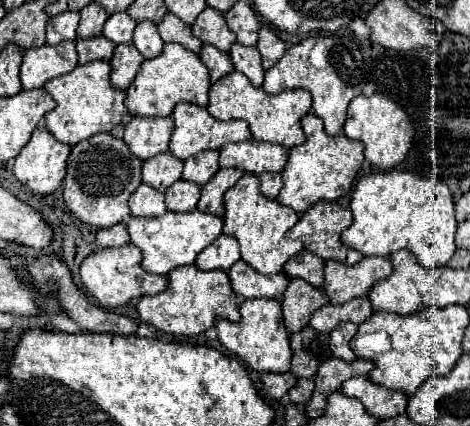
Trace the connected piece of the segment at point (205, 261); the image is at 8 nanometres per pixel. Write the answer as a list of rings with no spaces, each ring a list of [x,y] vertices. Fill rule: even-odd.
[[[220,234],[214,240],[214,244],[210,244],[210,248],[204,248],[198,254],[194,264],[200,270],[228,270],[238,258],[240,258],[238,240],[234,236]]]

